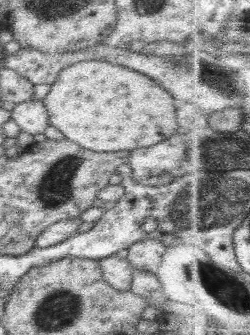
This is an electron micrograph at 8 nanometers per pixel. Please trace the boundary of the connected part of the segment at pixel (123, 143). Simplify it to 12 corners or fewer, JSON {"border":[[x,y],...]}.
{"border":[[108,60],[64,68],[49,124],[94,152],[182,131],[176,98]]}

